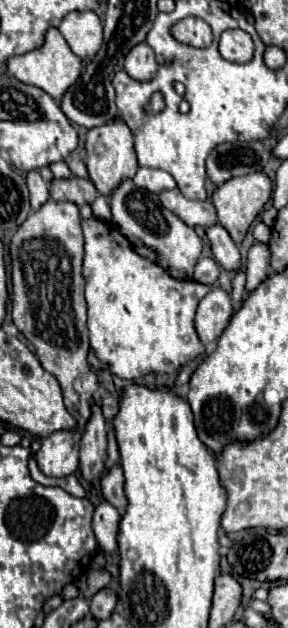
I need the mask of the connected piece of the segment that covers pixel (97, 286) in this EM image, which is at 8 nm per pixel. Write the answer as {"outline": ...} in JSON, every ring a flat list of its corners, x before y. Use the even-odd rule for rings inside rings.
{"outline":[[88,218,82,220,84,230,84,278,88,302,90,348,108,372,124,380,136,380,146,374,178,372,188,362,206,352,194,330,194,314,198,302,210,292,208,284,196,280,174,280,162,266,142,258,128,238,124,238,110,222]]}

